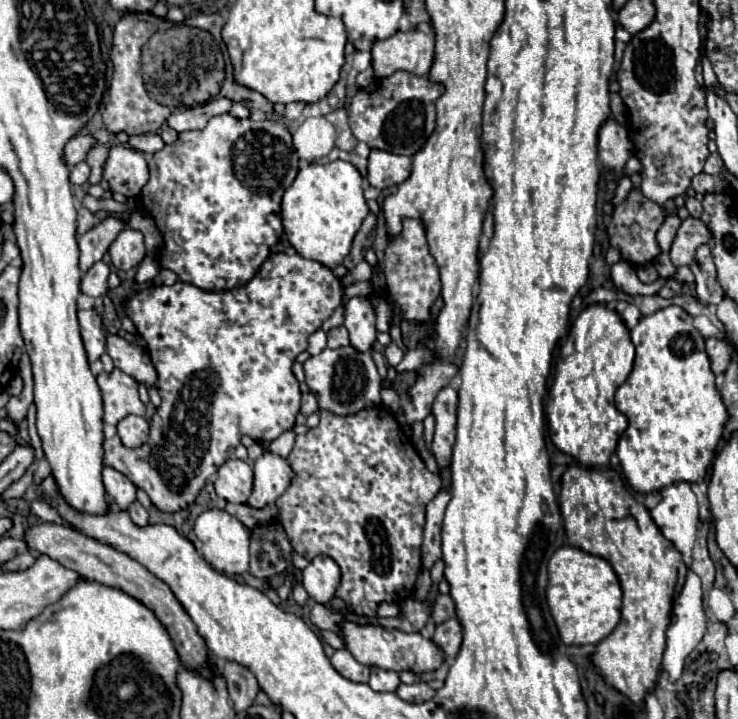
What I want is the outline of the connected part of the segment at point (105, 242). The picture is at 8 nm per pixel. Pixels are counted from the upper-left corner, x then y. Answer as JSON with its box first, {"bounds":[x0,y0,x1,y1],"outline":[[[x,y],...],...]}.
{"bounds":[78,216,126,272],"outline":[[[110,216],[104,222],[96,224],[92,230],[88,230],[80,238],[78,248],[80,248],[80,270],[82,272],[88,272],[94,262],[104,258],[104,254],[108,252],[110,244],[116,240],[122,228],[126,228],[126,222]]]}

